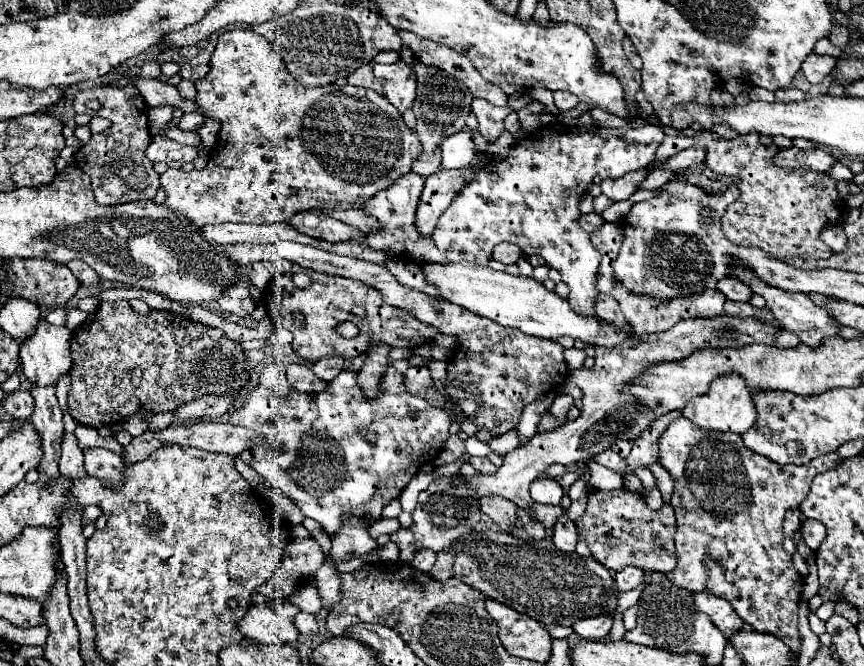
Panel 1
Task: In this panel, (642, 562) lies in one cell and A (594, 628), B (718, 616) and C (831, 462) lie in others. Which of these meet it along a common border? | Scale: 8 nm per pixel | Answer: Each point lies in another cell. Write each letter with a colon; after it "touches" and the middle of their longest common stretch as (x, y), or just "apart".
A: apart
B: apart
C: touches (673, 539)

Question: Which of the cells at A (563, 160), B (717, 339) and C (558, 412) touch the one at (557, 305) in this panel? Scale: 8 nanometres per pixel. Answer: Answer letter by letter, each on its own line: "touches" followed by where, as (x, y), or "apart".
A: touches (577, 312)
B: touches (616, 345)
C: apart

